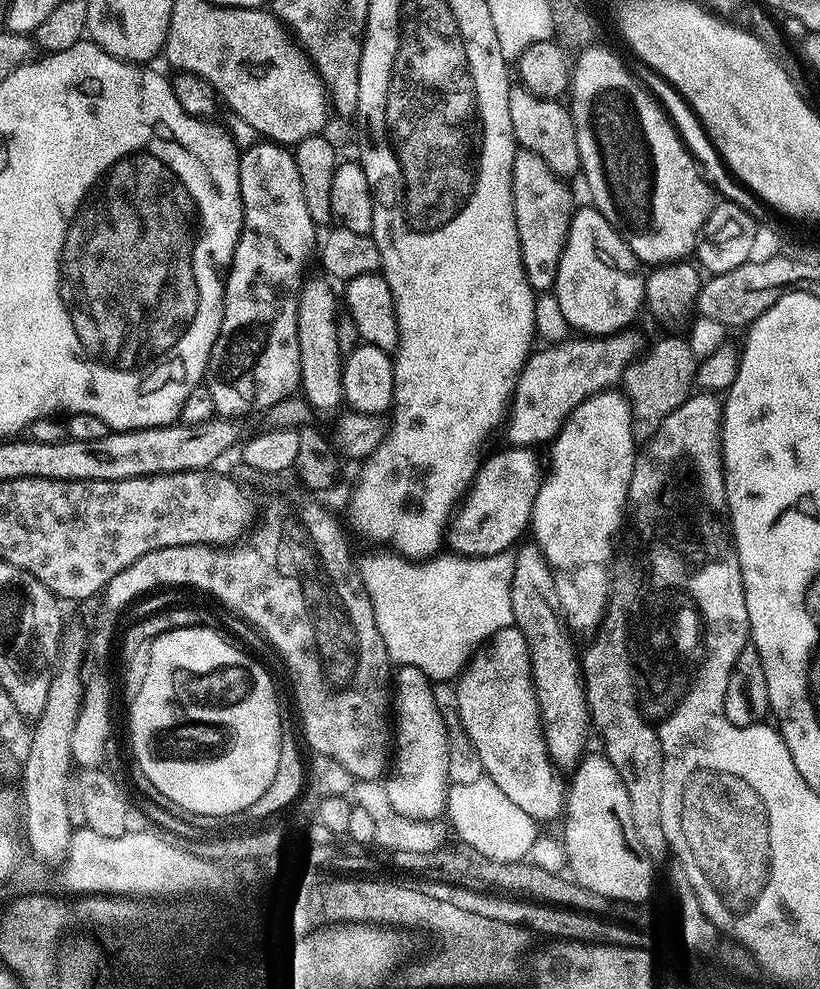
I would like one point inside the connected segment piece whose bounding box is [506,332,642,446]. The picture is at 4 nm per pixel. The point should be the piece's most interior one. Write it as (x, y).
(553, 383)

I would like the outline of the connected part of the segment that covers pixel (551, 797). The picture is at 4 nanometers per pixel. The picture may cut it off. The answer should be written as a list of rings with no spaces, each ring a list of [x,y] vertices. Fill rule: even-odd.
[[[518,627],[503,628],[498,630],[468,661],[463,672],[460,673],[455,681],[456,697],[458,698],[458,710],[462,718],[462,726],[466,730],[466,734],[470,738],[470,742],[474,746],[474,750],[478,750],[478,758],[482,758],[482,766],[484,767],[484,775],[487,779],[494,782],[494,786],[498,786],[498,790],[502,790],[502,794],[506,794],[506,798],[510,798],[510,802],[514,802],[520,809],[526,810],[526,814],[530,814],[530,818],[534,818],[538,822],[544,820],[552,820],[561,815],[566,803],[566,780],[559,776],[557,765],[552,761],[552,755],[548,752],[548,747],[544,741],[544,722],[540,718],[540,703],[536,700],[535,682],[532,680],[531,668],[531,650],[528,641],[523,636],[522,630]]]

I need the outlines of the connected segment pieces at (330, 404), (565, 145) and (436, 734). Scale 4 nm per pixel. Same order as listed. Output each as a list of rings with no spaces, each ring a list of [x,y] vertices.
[[[309,279],[301,289],[298,304],[299,391],[317,413],[332,412],[336,407],[344,404],[342,374],[344,373],[345,353],[341,352],[338,346],[336,333],[338,296],[337,293],[336,296],[332,293],[331,286],[333,285],[327,279],[324,280]]]
[[[522,86],[509,87],[510,126],[517,145],[525,152],[533,152],[550,168],[553,175],[568,178],[581,171],[578,138],[567,103],[535,96]]]
[[[399,665],[394,672],[394,767],[387,777],[388,785],[382,788],[388,795],[387,807],[392,812],[412,819],[433,820],[445,811],[448,803],[448,735],[442,714],[434,702],[433,681],[414,666]]]

